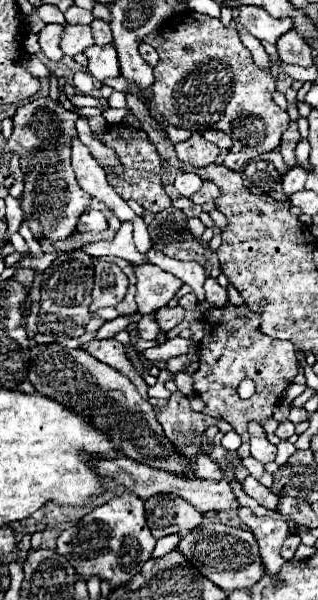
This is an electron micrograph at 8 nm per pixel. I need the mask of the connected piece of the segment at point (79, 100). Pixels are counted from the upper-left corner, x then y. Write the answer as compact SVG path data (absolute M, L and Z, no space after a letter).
M66 94L67 98L71 100L73 105L77 108L81 107L96 107L101 110L101 112L104 112L106 108L103 107L100 100L87 95L74 95L74 96L68 96Z

